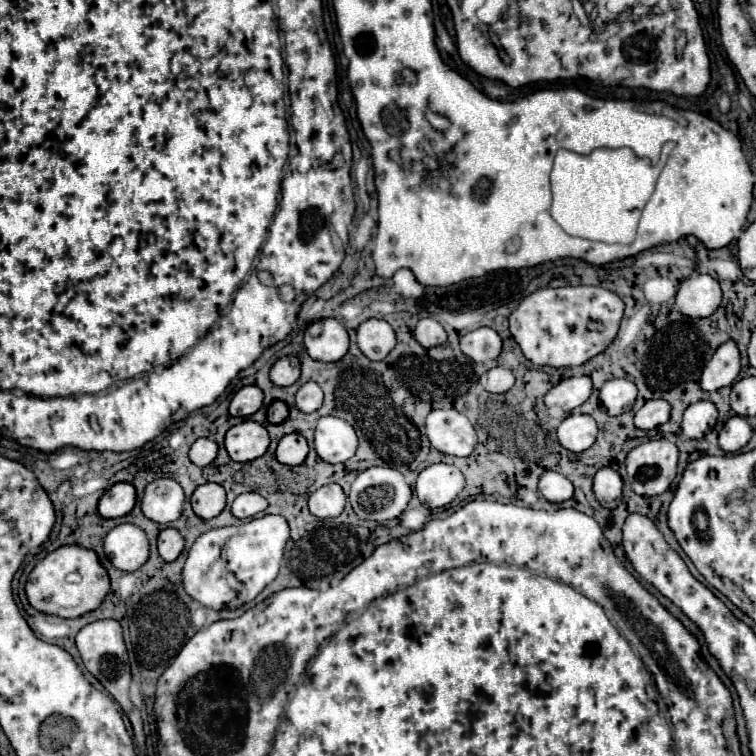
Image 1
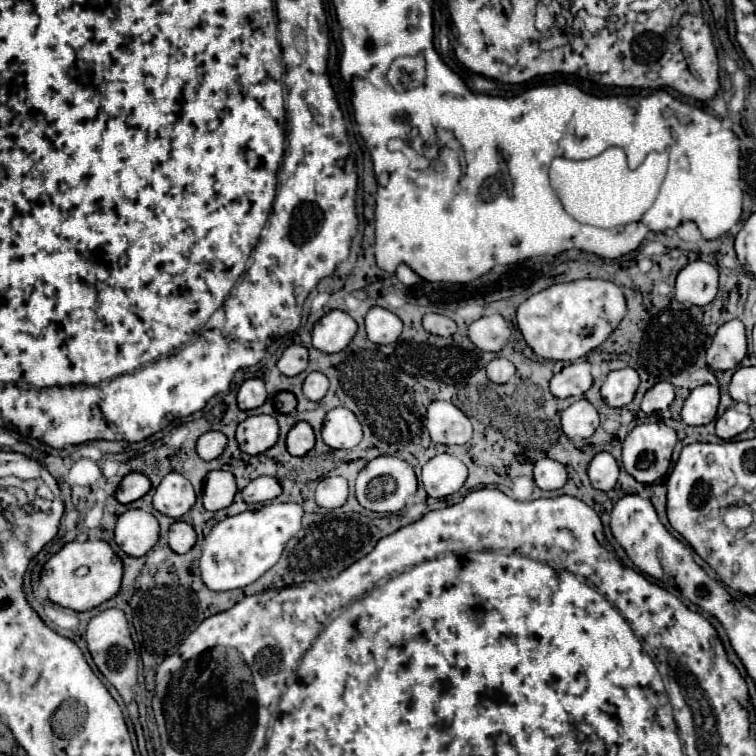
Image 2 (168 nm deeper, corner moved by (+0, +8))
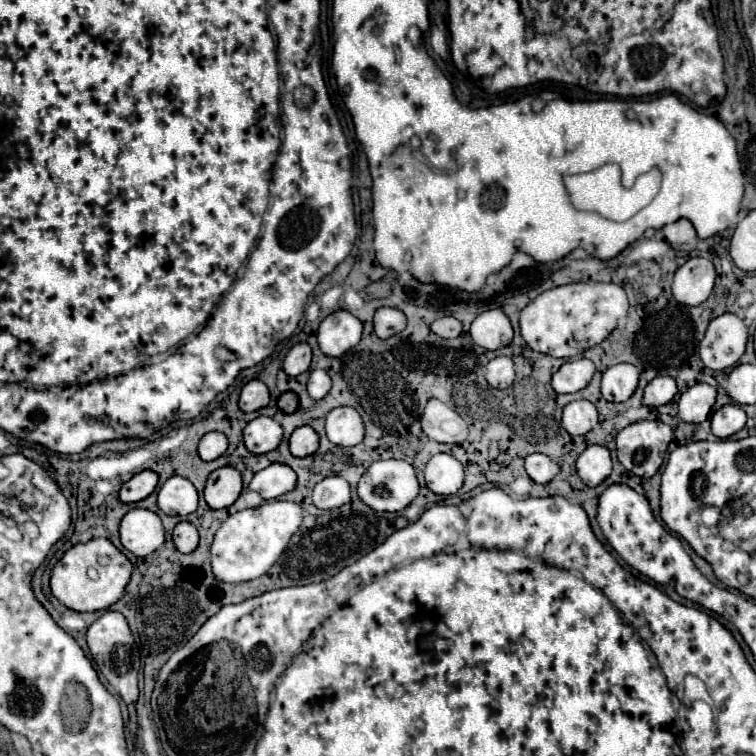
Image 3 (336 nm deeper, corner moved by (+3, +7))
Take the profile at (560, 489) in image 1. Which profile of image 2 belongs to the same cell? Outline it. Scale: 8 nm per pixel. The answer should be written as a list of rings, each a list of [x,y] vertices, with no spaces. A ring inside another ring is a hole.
[[[542,458],[534,464],[534,480],[540,490],[556,490],[566,482],[566,468],[550,458]]]

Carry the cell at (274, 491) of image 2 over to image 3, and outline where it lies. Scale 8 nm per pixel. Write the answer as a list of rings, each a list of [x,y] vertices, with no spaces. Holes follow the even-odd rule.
[[[273,463],[267,469],[255,473],[255,477],[249,483],[249,489],[269,501],[291,491],[295,487],[295,481],[297,481],[297,475],[289,465]]]

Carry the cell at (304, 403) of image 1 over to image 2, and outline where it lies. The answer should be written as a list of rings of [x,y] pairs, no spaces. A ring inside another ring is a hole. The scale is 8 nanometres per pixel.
[[[310,372],[304,380],[304,396],[314,402],[320,402],[326,392],[328,392],[328,378],[322,372]]]

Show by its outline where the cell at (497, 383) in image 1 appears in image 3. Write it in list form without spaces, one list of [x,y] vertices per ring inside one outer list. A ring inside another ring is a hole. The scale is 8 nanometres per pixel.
[[[495,357],[495,359],[491,359],[491,363],[487,363],[487,369],[485,369],[485,379],[495,389],[511,387],[511,383],[515,379],[511,357]]]

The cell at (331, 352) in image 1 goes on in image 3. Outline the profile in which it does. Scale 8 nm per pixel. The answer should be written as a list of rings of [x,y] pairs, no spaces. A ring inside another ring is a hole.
[[[341,309],[327,315],[321,321],[319,331],[317,331],[317,341],[325,355],[339,357],[347,349],[351,349],[355,343],[359,343],[361,331],[363,331],[361,321],[349,311]]]

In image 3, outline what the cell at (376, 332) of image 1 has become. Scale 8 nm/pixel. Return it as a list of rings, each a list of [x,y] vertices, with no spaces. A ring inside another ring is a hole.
[[[381,307],[375,311],[373,329],[379,335],[379,339],[389,339],[395,333],[403,331],[403,327],[405,327],[405,315],[399,309]]]

